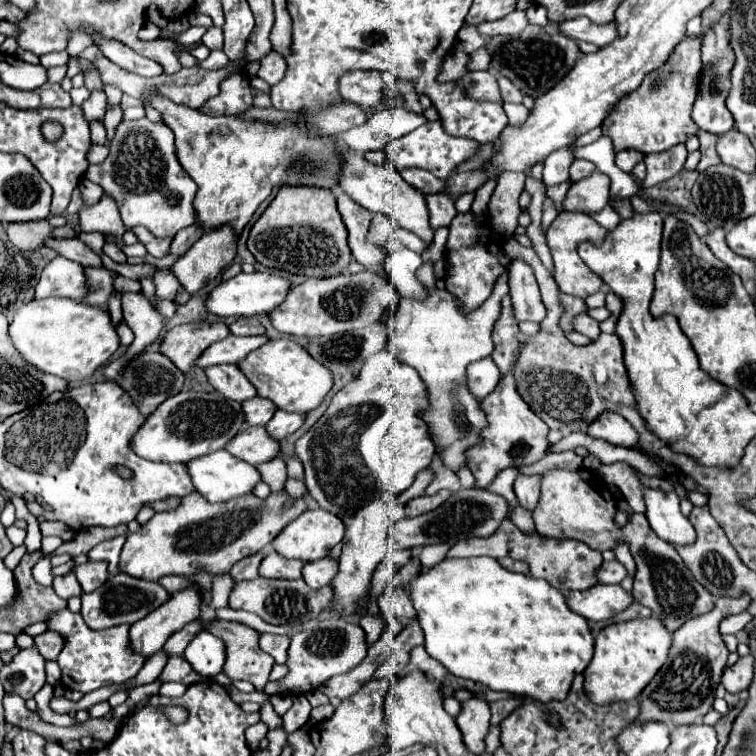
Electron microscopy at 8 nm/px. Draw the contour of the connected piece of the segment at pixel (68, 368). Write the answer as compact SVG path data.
M67 297L33 299L25 303L15 313L9 335L27 363L67 381L89 379L99 367L109 363L119 347L119 335L109 311Z

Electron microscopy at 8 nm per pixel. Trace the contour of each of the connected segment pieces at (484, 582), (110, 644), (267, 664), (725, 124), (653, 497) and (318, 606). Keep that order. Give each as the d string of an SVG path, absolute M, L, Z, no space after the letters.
M469 557L469 559L445 559L439 565L435 565L433 569L421 573L411 585L411 599L413 599L413 607L417 611L419 623L425 631L425 649L431 657L435 657L439 663L443 663L455 677L463 677L463 679L471 679L471 681L479 681L495 691L509 691L515 695L523 695L523 697L531 697L535 701L541 703L551 703L551 701L563 701L571 689L571 683L575 679L577 673L583 673L585 667L589 665L591 657L593 657L593 633L589 629L589 621L583 619L581 615L573 613L567 603L565 603L565 595L559 593L555 587L551 587L547 581L543 579L533 579L531 575L523 575L523 573L513 573L503 569L495 559L491 557Z
M69 609L51 615L47 623L49 623L49 631L61 631L61 635L65 637L65 647L59 655L59 667L61 667L61 685L71 691L89 693L105 685L123 683L135 677L137 671L147 661L145 655L135 655L135 651L131 651L129 633L125 625L93 631L85 625L79 613L71 613Z
M219 617L201 619L201 623L207 625L207 631L211 631L213 635L217 635L225 641L225 647L227 647L227 661L225 661L225 667L223 667L225 675L231 681L237 681L237 679L249 681L249 683L255 685L257 691L261 691L265 687L265 683L269 681L269 671L273 667L273 657L259 647L259 633L255 629L243 625L243 623L225 621L225 619L219 619Z
M723 15L707 33L701 35L701 61L703 69L699 75L699 93L693 105L693 121L709 133L723 135L725 131L733 129L733 115L725 107L725 99L731 89L731 67L735 63L735 53L731 51L731 31L729 31L729 15Z
M643 487L645 517L651 529L671 545L689 545L695 541L695 529L679 509L675 491Z
M257 577L253 581L243 581L237 583L231 591L229 597L229 607L231 609L243 609L243 611L251 611L255 615L259 615L263 621L273 623L273 625L295 625L299 623L307 623L313 619L319 619L321 613L325 611L327 615L335 617L335 597L333 597L333 587L323 587L323 589L311 589L307 587L307 583L303 583L303 579L263 579Z

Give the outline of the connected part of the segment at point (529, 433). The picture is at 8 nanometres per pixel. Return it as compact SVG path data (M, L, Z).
M513 369L501 379L497 389L483 399L483 411L487 413L489 427L483 429L483 443L475 445L467 451L469 455L469 469L477 479L475 487L487 487L499 471L511 465L531 465L539 461L543 455L547 455L547 431L549 427L523 403L521 395L515 393L515 379Z

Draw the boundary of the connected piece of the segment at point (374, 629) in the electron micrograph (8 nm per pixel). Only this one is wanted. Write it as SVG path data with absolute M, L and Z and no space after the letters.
M365 614L361 617L359 625L364 630L366 634L366 641L368 647L375 643L384 627L384 619L382 616L374 617L368 614Z

